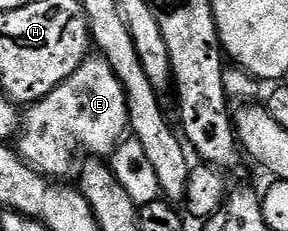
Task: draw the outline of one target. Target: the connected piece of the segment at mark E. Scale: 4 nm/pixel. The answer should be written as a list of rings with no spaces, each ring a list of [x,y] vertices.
[[[89,57],[53,93],[22,112],[17,152],[40,175],[63,181],[71,170],[76,170],[75,154],[79,150],[88,151],[86,154],[91,157],[110,157],[124,142],[130,125],[127,94],[121,81],[117,81],[117,73],[113,73],[109,61]]]

